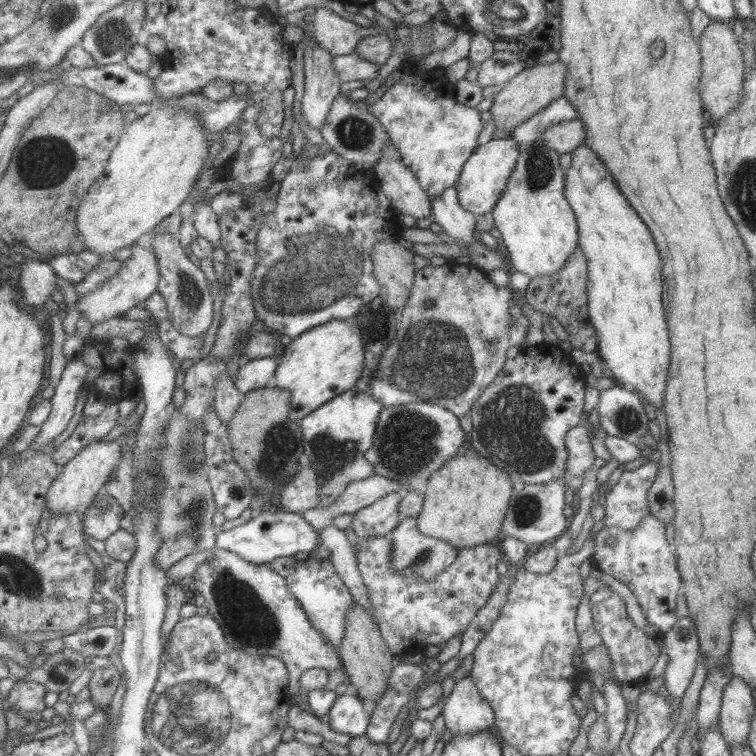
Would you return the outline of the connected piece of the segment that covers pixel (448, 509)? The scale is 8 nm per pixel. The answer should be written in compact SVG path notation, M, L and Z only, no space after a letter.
M468 448L444 463L425 489L425 508L418 516L420 531L444 539L460 550L478 544L499 542L502 523L512 498L510 476L495 463Z

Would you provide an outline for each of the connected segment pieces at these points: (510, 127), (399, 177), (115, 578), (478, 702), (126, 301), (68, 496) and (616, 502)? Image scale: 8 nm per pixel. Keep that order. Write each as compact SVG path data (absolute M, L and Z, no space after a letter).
M560 61L552 64L536 64L531 62L522 72L512 77L498 94L495 94L493 104L489 111L495 120L497 129L494 138L508 138L510 133L534 116L539 110L548 106L557 98L564 97L564 80L568 67Z
M391 140L385 146L384 155L376 166L376 174L386 194L394 200L394 206L416 219L435 218L433 198L422 186L418 175L404 162L402 151Z
M86 534L85 536L88 543L94 548L101 556L104 563L104 583L102 583L99 592L104 595L105 599L114 602L118 606L116 610L116 628L123 630L126 626L126 600L125 600L125 580L128 564L121 560L114 559L106 550L106 541L92 538Z
M471 675L457 680L452 693L444 701L441 715L445 718L448 734L468 735L468 733L476 733L476 731L494 728L495 726L495 710L492 709L491 703L480 693L480 689L475 685Z
M148 243L148 247L142 248L142 245L134 244L134 256L126 261L122 271L111 279L98 290L90 292L88 296L81 296L78 300L78 307L82 316L87 318L92 324L105 321L121 314L130 312L132 308L142 307L144 303L159 291L162 280L160 273L160 257L158 251Z
M115 439L111 442L96 441L80 451L74 460L62 467L63 474L51 489L46 510L50 509L52 513L58 513L58 515L80 513L84 516L92 503L104 492L106 485L110 485L115 468L118 468L122 462L122 456L124 456L122 450L124 450L122 440Z
M649 460L637 470L624 471L620 481L605 496L604 526L634 530L650 513L648 492L658 477L659 464Z

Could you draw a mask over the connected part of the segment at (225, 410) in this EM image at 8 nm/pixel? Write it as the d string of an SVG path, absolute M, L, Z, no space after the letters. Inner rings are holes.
M225 372L215 388L217 410L224 423L231 427L235 415L247 400L247 394L238 389L232 374Z

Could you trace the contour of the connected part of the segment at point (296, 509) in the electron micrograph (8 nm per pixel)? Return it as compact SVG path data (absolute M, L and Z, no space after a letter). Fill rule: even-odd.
M306 454L303 458L303 470L294 481L281 489L283 494L279 497L283 510L293 513L303 513L308 509L316 508L322 499L321 485L318 483L319 476L314 476L316 474L314 464Z

